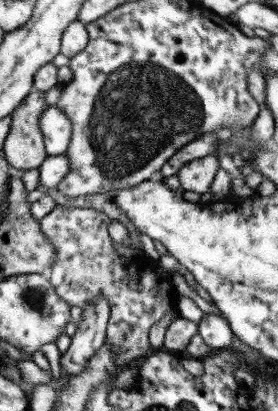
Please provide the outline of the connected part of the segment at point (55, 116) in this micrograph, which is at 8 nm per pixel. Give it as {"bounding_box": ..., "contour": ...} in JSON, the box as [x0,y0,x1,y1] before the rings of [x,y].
{"bounding_box":[37,105,71,155],"contour":[[[55,105],[46,107],[37,122],[37,128],[41,131],[47,155],[65,154],[71,138],[71,121],[59,108]]]}

